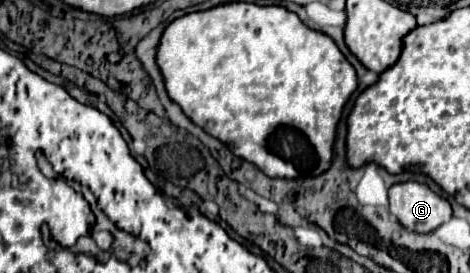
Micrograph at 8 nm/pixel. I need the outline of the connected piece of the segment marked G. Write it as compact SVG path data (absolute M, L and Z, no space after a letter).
M403 182L389 188L391 214L411 232L429 234L451 216L451 204L419 182Z

